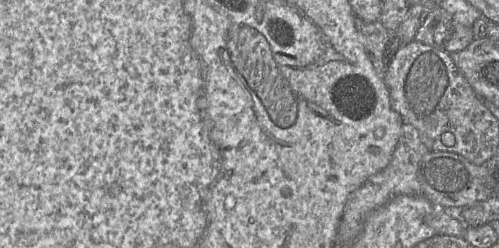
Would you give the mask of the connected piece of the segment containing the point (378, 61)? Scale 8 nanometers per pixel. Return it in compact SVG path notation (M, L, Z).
M355 16L355 28L361 38L369 60L374 66L376 73L383 79L387 67L385 61L385 45L389 31L377 20L365 22Z

